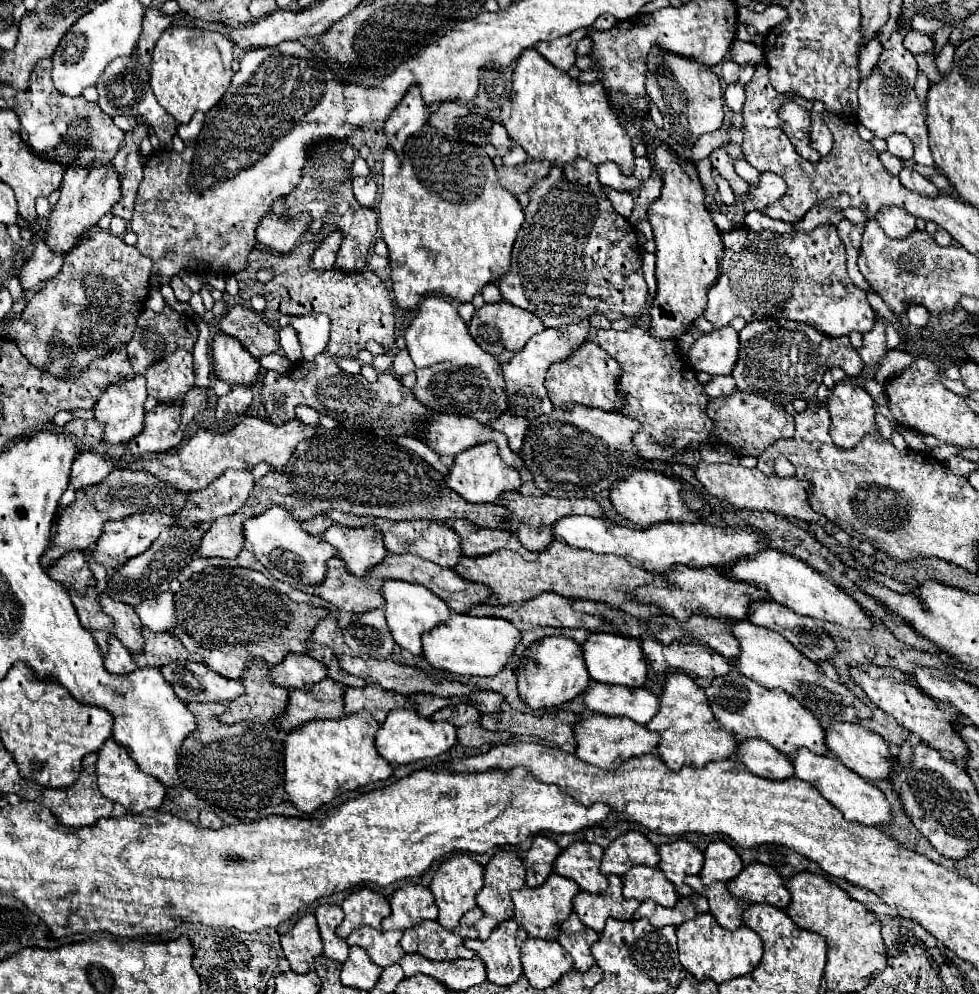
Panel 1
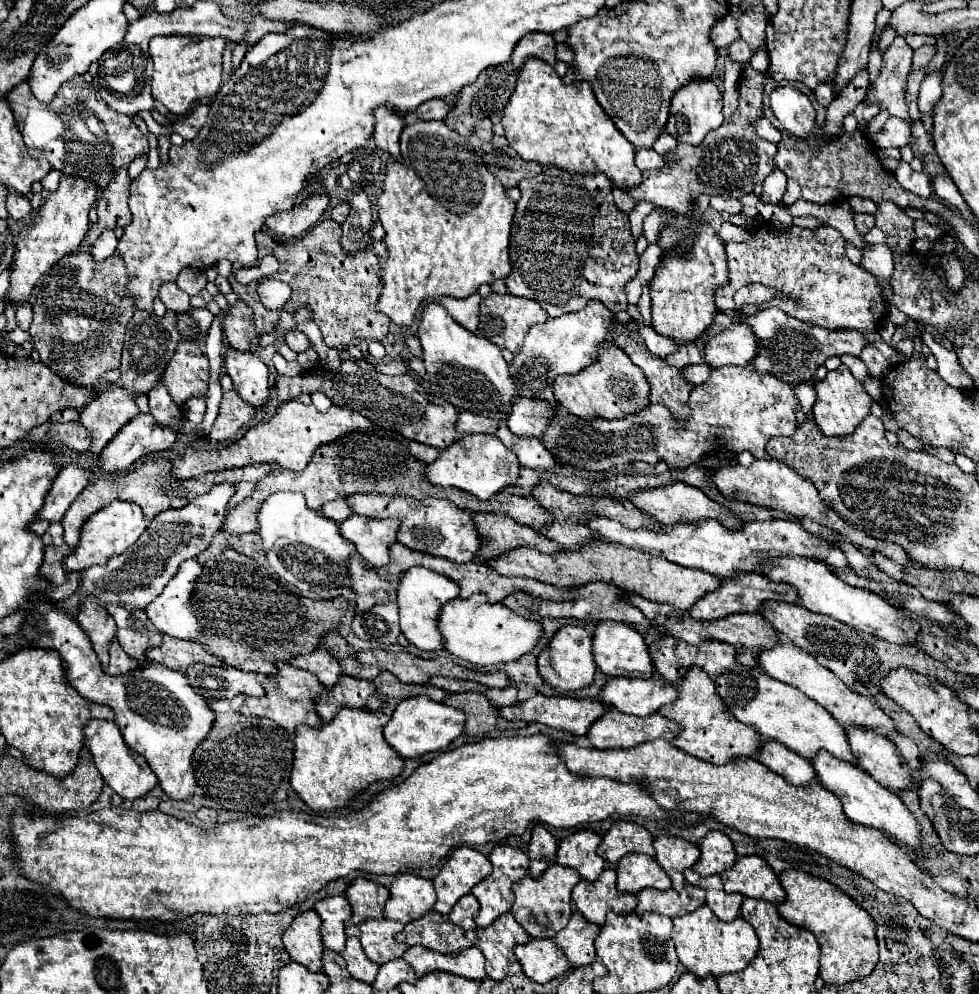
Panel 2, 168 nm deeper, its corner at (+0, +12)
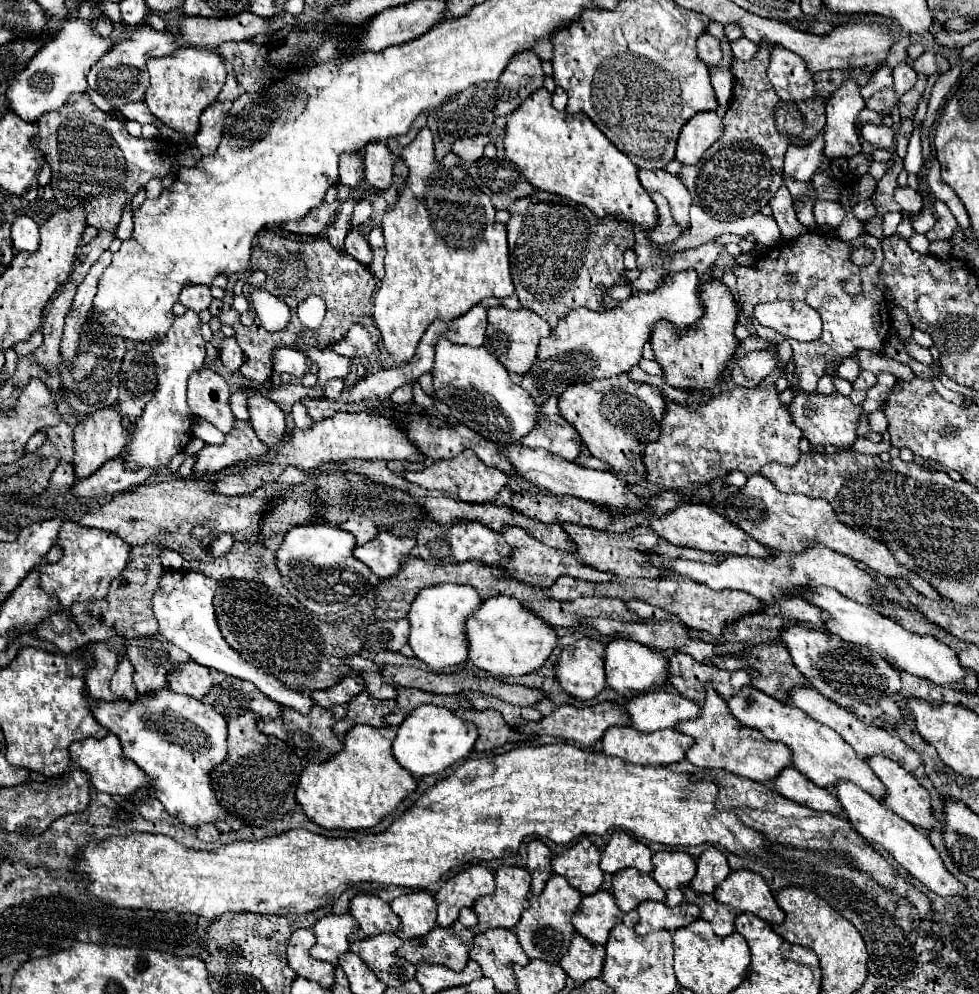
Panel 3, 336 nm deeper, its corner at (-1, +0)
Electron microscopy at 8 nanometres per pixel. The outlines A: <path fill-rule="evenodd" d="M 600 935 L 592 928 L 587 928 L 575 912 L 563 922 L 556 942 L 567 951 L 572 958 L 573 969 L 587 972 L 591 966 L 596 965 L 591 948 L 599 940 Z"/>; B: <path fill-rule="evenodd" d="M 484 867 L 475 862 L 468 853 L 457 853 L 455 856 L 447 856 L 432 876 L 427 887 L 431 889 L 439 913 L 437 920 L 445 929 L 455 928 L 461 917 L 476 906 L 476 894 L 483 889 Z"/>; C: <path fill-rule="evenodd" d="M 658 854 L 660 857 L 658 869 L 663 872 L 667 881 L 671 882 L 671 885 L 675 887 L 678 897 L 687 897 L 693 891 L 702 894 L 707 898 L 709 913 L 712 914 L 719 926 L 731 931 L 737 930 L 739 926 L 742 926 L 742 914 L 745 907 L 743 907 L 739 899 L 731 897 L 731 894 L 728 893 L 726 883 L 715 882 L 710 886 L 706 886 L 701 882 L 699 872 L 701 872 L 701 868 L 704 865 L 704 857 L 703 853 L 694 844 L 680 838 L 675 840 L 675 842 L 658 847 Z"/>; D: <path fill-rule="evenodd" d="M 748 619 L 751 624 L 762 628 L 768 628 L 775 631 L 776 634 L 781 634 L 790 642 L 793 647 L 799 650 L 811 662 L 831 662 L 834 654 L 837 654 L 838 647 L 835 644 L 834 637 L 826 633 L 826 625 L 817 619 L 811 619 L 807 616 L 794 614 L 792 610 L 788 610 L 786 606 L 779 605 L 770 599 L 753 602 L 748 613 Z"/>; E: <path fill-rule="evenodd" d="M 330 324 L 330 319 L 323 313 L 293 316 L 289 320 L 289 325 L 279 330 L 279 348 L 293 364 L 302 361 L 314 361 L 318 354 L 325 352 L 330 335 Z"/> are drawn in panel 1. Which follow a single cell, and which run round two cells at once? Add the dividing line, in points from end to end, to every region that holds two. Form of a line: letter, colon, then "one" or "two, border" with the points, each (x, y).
A: one
B: one
C: two, border (698, 875), (690, 874), (685, 879), (685, 882), (693, 890)
D: one
E: two, border (288, 326), (296, 333), (300, 344), (302, 360)

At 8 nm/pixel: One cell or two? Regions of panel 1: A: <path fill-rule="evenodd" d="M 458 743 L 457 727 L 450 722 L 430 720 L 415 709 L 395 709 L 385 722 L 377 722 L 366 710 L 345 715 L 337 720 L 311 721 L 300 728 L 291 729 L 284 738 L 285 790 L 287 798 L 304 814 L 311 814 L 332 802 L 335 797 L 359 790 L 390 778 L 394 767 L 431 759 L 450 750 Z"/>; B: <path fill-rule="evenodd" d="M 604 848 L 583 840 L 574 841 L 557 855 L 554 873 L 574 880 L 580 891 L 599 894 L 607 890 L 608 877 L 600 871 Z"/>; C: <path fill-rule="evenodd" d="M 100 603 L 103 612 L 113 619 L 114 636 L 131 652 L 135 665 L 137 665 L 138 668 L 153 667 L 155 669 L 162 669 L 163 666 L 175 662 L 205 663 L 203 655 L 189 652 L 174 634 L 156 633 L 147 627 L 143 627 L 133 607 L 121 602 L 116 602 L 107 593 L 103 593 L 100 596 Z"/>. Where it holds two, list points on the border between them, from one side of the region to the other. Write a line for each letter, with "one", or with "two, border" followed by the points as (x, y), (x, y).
A: two, border (380, 723), (375, 735), (374, 744), (376, 749), (394, 766)
B: one
C: two, border (144, 627), (141, 630), (144, 639), (143, 649), (133, 655)

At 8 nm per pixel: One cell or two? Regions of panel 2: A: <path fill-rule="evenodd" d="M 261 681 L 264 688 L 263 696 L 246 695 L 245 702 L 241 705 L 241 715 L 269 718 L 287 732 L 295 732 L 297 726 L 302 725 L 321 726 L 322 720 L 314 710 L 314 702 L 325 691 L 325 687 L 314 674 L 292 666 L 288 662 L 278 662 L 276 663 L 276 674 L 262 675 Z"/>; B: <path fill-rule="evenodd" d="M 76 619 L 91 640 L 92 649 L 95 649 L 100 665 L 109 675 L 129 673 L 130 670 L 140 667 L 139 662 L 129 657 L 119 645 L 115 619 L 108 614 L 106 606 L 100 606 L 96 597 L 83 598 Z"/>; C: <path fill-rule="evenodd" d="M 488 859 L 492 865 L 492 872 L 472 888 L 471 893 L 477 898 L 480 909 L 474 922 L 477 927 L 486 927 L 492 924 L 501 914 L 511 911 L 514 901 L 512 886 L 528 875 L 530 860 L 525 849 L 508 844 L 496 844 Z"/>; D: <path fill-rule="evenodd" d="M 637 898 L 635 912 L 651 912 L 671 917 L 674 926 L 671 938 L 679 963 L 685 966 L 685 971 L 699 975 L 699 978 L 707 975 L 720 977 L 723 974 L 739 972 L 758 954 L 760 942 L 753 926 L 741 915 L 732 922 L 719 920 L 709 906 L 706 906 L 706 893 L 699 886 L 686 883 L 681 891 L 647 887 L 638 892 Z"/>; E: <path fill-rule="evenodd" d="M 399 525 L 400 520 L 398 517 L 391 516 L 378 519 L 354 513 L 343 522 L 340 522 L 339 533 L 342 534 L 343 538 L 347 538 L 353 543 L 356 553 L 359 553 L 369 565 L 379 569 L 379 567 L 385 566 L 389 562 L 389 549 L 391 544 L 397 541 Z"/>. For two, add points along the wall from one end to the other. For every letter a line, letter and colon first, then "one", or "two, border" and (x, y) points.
A: one
B: two, border (115, 638), (109, 643), (107, 648), (109, 659), (106, 668)
C: one
D: two, border (705, 905), (703, 904), (693, 911), (672, 919)
E: one

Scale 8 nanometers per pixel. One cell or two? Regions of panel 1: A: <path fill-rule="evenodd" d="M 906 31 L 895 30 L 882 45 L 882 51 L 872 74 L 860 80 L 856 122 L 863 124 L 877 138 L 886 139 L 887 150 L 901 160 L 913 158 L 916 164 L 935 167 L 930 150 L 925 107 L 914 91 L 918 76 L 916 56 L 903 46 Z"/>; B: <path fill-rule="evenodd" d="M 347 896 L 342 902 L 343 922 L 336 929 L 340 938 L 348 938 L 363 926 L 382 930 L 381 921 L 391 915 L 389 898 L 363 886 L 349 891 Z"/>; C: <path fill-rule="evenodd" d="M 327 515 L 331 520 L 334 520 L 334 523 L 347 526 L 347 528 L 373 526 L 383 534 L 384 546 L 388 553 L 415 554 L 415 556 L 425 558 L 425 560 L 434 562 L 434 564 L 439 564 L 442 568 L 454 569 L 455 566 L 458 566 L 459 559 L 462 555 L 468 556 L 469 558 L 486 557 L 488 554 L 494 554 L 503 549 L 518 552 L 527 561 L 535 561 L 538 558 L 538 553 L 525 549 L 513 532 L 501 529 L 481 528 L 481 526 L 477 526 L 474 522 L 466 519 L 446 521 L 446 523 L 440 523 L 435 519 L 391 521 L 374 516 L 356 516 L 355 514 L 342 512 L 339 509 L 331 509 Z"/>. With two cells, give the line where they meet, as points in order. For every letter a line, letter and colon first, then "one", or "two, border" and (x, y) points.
A: two, border (885, 138), (895, 132), (906, 135), (911, 140), (913, 147), (912, 157)
B: one
C: two, border (445, 525), (448, 525), (459, 536), (462, 554)

